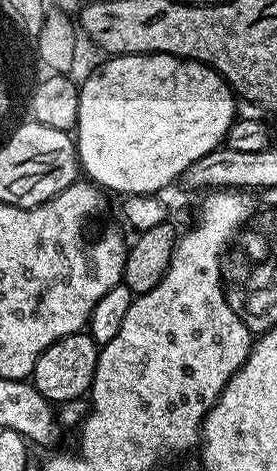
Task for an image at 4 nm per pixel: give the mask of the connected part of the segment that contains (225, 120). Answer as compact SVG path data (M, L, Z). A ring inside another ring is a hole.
M117 55L115 57L108 59L109 63L105 65L104 68L100 71L100 76L92 75L89 77L85 83L82 83L80 87L80 104L78 105L78 121L76 122L74 128L74 142L78 148L78 158L80 160L80 166L82 168L83 174L87 176L89 180L93 182L99 183L101 186L106 187L108 185L112 189L120 189L123 193L123 196L129 195L150 195L153 193L163 192L163 187L167 185L168 182L171 181L172 177L176 176L176 178L183 174L184 170L188 168L194 161L198 161L202 157L206 157L211 153L211 151L217 150L227 140L228 133L232 129L232 125L234 120L237 118L238 112L236 112L236 103L238 104L237 96L234 94L232 87L230 86L227 78L221 75L219 71L216 70L215 67L207 64L207 63L196 63L192 59L178 59L174 55Z

